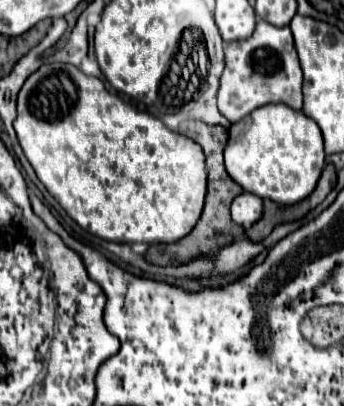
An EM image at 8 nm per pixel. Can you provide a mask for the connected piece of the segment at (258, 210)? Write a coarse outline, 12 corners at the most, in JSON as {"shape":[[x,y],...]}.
{"shape":[[242,193],[232,219],[248,229],[262,217],[262,199]]}

